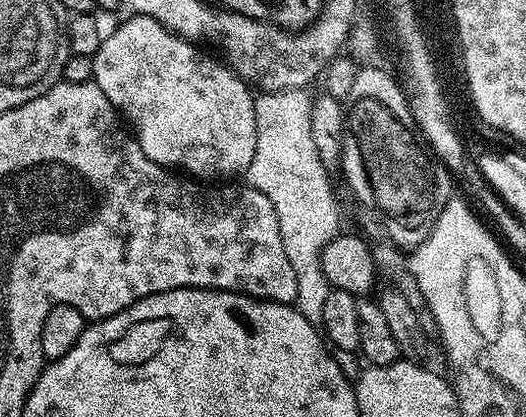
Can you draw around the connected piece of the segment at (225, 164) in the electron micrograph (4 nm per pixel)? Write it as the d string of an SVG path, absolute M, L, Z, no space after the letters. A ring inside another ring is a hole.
M133 16L129 20L121 20L118 25L110 36L108 33L102 39L99 50L92 57L92 81L99 86L99 90L103 90L103 94L107 94L113 107L127 121L143 154L147 154L151 162L170 170L180 170L193 178L237 178L240 172L241 175L248 173L251 158L255 158L257 141L255 96L250 85L228 64L204 56L196 43L176 36L155 22L155 18Z

